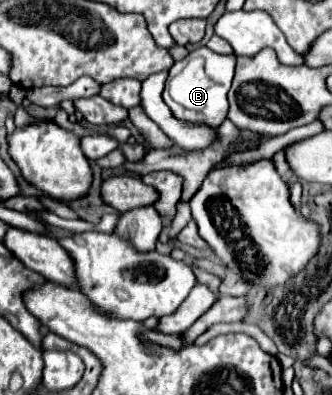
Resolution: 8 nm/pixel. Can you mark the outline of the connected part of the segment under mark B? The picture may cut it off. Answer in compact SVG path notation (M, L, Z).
M206 46L191 51L183 61L173 65L177 67L175 75L173 67L169 69L163 101L179 121L209 127L221 125L221 121L227 117L227 93L233 79L233 65L235 55L219 55Z

